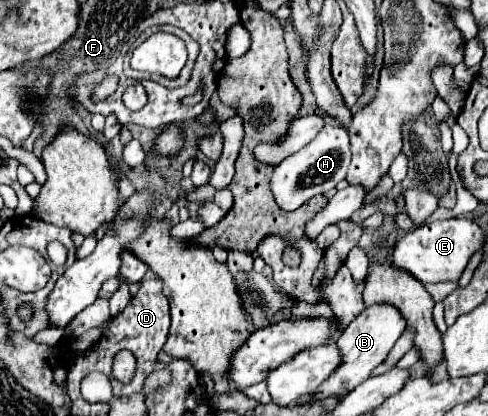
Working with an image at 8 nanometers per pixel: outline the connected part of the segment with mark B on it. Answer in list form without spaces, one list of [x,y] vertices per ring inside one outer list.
[[[371,304],[367,306],[339,336],[337,346],[341,348],[341,356],[345,356],[345,364],[329,376],[321,388],[317,388],[315,398],[327,398],[327,396],[345,396],[349,394],[355,386],[359,386],[363,380],[371,376],[371,372],[387,358],[389,350],[405,330],[405,318],[393,304]]]

